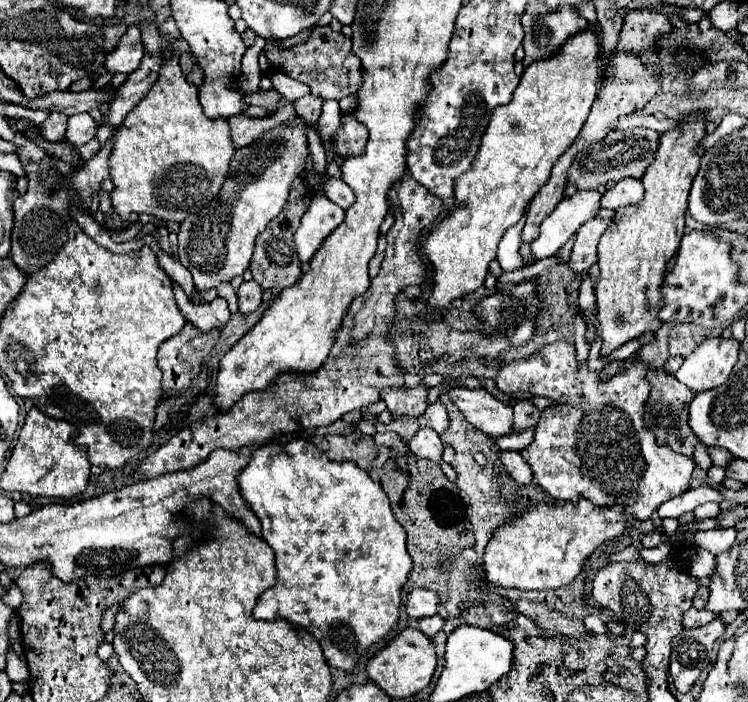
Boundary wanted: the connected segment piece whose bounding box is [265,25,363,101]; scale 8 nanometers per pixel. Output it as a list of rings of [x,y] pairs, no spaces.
[[[329,25],[315,27],[309,41],[303,45],[295,45],[291,49],[275,47],[275,41],[267,41],[267,61],[273,71],[283,71],[291,79],[301,81],[311,87],[311,95],[321,99],[341,101],[347,95],[353,95],[359,89],[361,79],[361,63],[359,57],[351,51],[351,39],[343,33],[335,33]]]

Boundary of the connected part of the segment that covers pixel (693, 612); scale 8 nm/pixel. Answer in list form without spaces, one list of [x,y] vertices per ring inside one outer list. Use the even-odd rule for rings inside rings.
[[[691,607],[691,609],[689,609],[689,611],[685,611],[685,615],[683,615],[683,627],[685,627],[685,629],[701,627],[701,625],[707,625],[709,621],[713,621],[715,617],[717,617],[717,615],[715,615],[715,613],[711,613],[711,611],[707,611],[707,609],[699,611],[699,609]]]

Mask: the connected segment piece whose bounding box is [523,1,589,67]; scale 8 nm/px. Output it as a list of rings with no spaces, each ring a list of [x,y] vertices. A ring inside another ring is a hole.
[[[543,1],[527,5],[523,15],[523,65],[529,67],[533,61],[553,57],[579,29],[587,29],[589,23],[575,13],[573,7],[561,7],[559,11],[549,11]]]

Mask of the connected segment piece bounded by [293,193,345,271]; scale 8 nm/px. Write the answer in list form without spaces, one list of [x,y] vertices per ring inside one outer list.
[[[323,193],[313,195],[309,209],[303,213],[301,223],[299,223],[295,237],[293,237],[303,271],[307,269],[311,257],[315,255],[315,251],[319,249],[323,239],[337,225],[341,225],[343,219],[345,219],[345,211],[339,205],[329,201]]]

